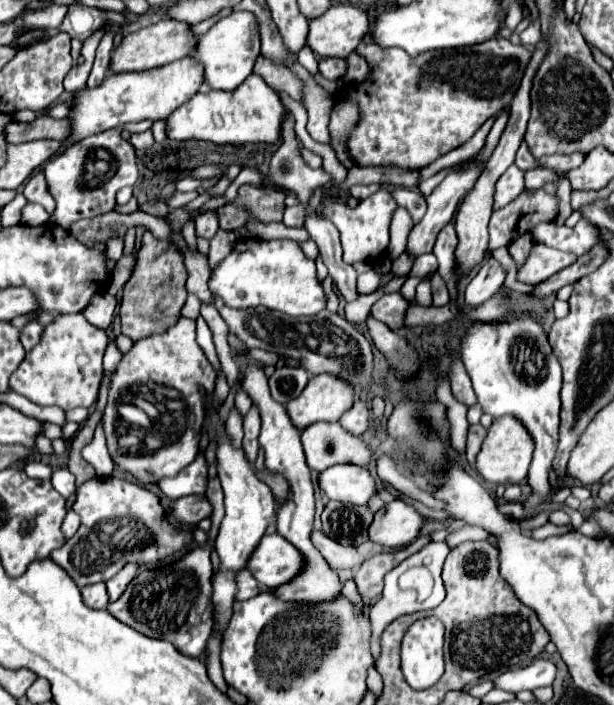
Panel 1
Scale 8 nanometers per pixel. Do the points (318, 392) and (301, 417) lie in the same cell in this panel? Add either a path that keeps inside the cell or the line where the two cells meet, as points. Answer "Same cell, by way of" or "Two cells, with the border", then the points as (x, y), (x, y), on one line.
Same cell, by way of (313, 406)

